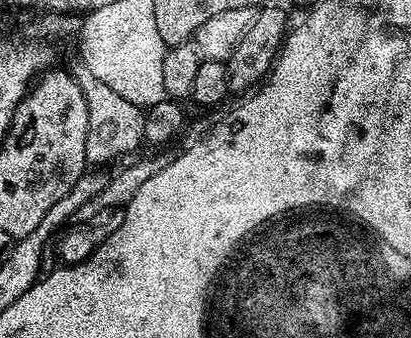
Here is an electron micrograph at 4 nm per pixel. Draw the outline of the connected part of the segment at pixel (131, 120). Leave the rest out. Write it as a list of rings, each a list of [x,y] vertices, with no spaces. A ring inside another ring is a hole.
[[[81,60],[70,66],[71,74],[80,84],[88,106],[88,135],[85,137],[85,158],[89,165],[104,164],[118,157],[126,146],[126,140],[136,146],[144,140],[145,113],[136,105],[117,95],[109,86],[99,81]]]

